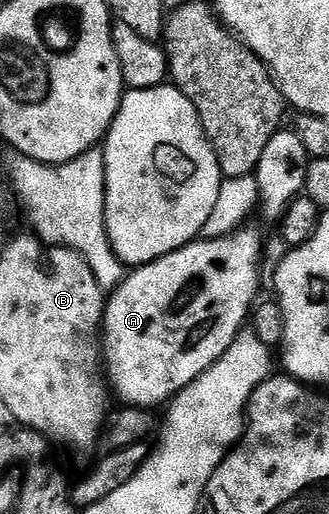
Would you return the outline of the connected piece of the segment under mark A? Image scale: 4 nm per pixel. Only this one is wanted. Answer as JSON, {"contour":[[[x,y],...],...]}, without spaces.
{"contour":[[[238,228],[234,233],[218,240],[195,239],[184,248],[172,251],[152,263],[137,266],[133,271],[127,272],[122,282],[118,284],[118,288],[109,294],[104,318],[104,373],[113,392],[115,394],[118,392],[126,400],[123,402],[127,406],[147,411],[153,410],[155,408],[153,405],[165,406],[181,389],[188,387],[188,383],[195,381],[200,374],[208,371],[208,367],[212,367],[212,363],[219,361],[224,351],[228,351],[228,347],[232,347],[234,340],[243,332],[242,324],[245,321],[247,324],[252,313],[252,306],[259,300],[258,284],[262,281],[262,233],[258,229],[248,228]]]}

